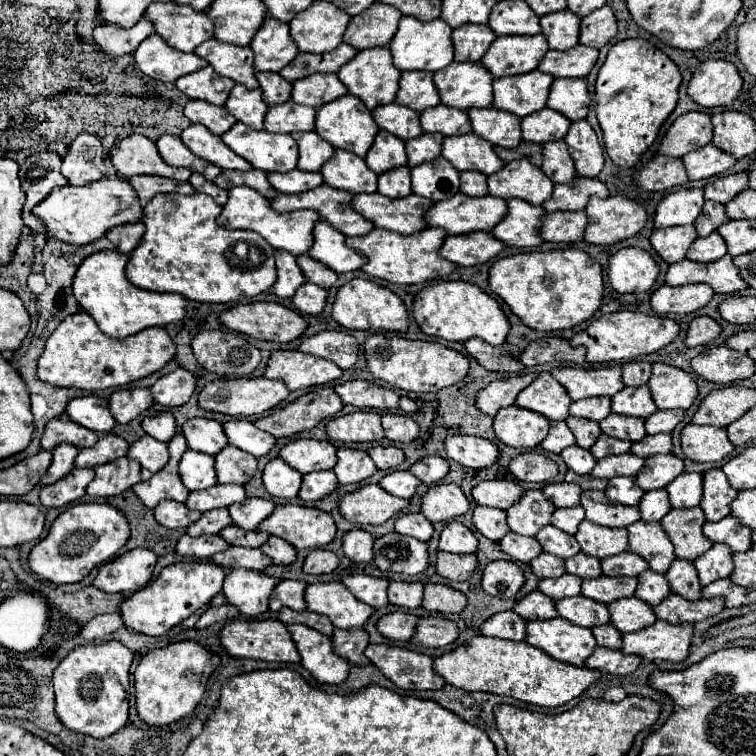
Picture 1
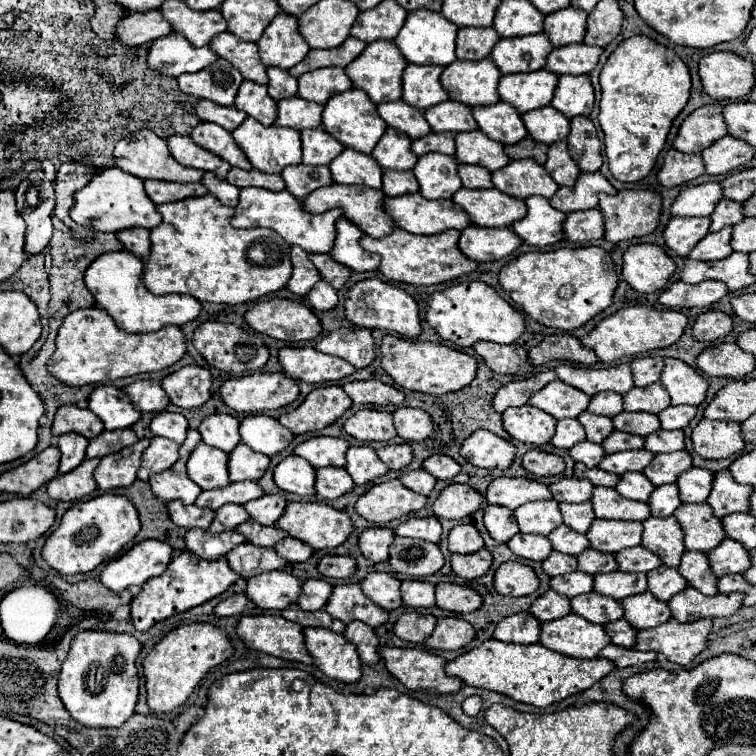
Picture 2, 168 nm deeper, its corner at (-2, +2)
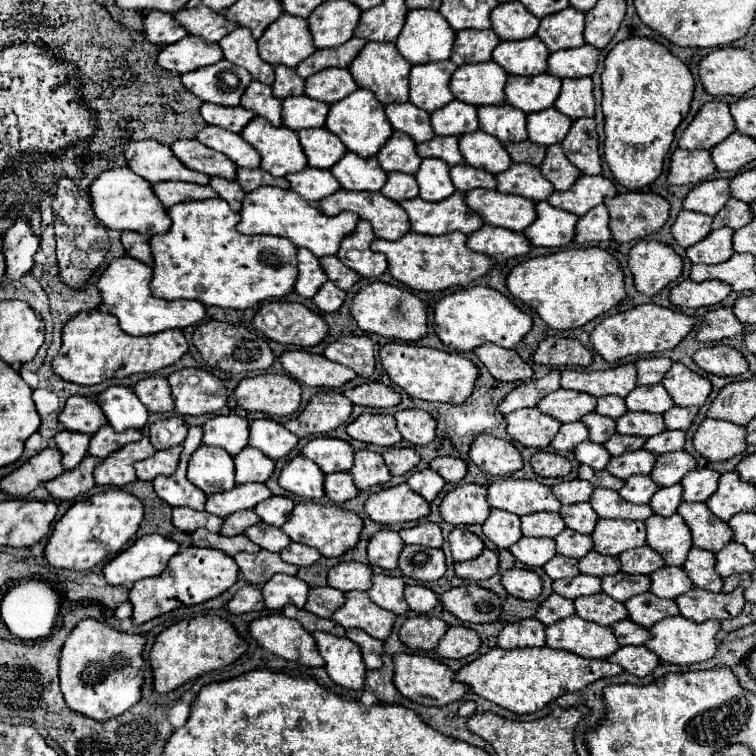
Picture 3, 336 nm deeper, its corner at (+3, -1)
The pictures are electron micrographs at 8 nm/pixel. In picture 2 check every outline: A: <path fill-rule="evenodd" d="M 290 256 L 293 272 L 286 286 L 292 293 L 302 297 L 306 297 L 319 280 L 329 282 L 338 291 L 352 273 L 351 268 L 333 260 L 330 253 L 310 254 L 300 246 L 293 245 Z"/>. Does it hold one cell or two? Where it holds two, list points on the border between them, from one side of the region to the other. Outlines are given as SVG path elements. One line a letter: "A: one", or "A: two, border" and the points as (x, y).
A: two, border (310, 254), (310, 261), (322, 279)

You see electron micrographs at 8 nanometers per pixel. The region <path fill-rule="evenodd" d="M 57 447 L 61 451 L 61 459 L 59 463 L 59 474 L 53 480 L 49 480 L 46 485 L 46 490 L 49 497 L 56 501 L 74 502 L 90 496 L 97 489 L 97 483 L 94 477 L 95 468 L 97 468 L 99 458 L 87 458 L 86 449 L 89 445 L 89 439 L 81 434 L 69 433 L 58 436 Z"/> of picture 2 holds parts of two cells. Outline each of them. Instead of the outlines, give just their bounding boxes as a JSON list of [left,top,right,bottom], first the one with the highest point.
[[57,433,89,474],[46,457,99,502]]

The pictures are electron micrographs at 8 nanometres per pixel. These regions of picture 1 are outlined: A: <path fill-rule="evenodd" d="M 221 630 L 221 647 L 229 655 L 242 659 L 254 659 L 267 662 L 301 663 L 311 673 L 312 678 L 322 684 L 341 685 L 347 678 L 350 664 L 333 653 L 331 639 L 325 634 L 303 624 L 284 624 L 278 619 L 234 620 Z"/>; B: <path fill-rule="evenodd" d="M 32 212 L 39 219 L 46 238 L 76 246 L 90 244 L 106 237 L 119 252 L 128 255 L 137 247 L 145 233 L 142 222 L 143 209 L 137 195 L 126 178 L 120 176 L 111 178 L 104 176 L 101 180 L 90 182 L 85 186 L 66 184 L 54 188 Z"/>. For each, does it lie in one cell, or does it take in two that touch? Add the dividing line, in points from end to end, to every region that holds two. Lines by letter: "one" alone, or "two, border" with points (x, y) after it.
A: two, border (286, 625), (286, 630), (292, 638), (300, 661)
B: two, border (141, 221), (137, 220), (114, 225), (104, 236)

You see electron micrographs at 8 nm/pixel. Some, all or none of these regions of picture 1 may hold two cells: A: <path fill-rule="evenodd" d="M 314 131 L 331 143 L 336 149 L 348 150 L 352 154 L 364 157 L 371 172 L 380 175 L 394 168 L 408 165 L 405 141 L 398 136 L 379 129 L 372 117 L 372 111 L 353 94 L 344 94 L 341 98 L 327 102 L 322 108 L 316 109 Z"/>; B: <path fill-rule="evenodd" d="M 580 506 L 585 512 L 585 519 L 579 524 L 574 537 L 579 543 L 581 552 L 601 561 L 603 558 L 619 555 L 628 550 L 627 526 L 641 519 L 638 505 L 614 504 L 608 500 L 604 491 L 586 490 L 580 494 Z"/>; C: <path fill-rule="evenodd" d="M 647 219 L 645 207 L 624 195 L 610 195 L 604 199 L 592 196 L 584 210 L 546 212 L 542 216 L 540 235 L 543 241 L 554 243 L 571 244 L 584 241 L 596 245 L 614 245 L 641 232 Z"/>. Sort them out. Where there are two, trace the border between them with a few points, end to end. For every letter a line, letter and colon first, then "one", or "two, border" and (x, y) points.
A: two, border (380, 129), (374, 135), (373, 141), (364, 156)
B: two, border (585, 519), (599, 525), (624, 527), (626, 529)
C: two, border (584, 210), (586, 225), (582, 236), (583, 240)

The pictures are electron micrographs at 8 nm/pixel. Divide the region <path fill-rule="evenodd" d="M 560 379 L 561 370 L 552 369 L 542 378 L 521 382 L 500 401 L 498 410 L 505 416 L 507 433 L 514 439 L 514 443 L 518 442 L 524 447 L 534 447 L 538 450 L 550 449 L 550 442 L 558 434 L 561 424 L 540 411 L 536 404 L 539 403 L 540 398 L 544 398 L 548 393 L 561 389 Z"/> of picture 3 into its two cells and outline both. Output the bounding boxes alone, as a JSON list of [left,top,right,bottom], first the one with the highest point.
[[498,369,561,416],[505,407,561,450]]

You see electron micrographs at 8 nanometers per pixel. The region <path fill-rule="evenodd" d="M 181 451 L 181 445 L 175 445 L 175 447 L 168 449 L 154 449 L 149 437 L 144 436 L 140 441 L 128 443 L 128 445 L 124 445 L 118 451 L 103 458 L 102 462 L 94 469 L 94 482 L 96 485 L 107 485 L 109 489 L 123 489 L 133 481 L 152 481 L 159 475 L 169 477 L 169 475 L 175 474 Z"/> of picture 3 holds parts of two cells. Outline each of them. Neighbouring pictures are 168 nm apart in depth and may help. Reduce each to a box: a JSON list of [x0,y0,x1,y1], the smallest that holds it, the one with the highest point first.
[[94,436,154,489],[134,445,181,481]]

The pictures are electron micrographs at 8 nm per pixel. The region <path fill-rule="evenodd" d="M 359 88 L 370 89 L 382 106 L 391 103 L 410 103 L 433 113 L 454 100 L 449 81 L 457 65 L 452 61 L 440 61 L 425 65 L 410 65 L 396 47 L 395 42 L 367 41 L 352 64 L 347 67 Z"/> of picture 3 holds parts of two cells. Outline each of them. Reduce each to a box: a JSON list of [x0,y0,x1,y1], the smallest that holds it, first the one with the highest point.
[[347,41,412,106],[409,60,456,113]]

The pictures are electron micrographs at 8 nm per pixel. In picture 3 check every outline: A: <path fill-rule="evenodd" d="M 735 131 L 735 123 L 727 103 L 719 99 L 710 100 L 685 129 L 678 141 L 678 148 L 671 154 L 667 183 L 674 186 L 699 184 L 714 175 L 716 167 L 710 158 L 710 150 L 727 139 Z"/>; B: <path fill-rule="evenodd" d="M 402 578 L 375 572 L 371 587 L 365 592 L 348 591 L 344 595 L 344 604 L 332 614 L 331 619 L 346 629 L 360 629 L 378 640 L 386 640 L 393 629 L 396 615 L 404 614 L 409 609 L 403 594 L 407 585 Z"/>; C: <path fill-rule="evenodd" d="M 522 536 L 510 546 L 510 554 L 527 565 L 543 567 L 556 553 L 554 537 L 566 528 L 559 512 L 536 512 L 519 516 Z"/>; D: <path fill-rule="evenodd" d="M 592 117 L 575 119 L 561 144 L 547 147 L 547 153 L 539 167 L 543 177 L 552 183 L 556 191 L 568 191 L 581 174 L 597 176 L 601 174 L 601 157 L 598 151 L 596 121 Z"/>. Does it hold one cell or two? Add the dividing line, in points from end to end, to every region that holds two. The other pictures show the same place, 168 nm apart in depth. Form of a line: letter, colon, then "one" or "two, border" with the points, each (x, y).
A: two, border (678, 148), (702, 148), (709, 150)
B: two, border (365, 592), (373, 602), (396, 614)
C: two, border (523, 536), (538, 537), (553, 538)
D: two, border (561, 144), (563, 154), (581, 173)

